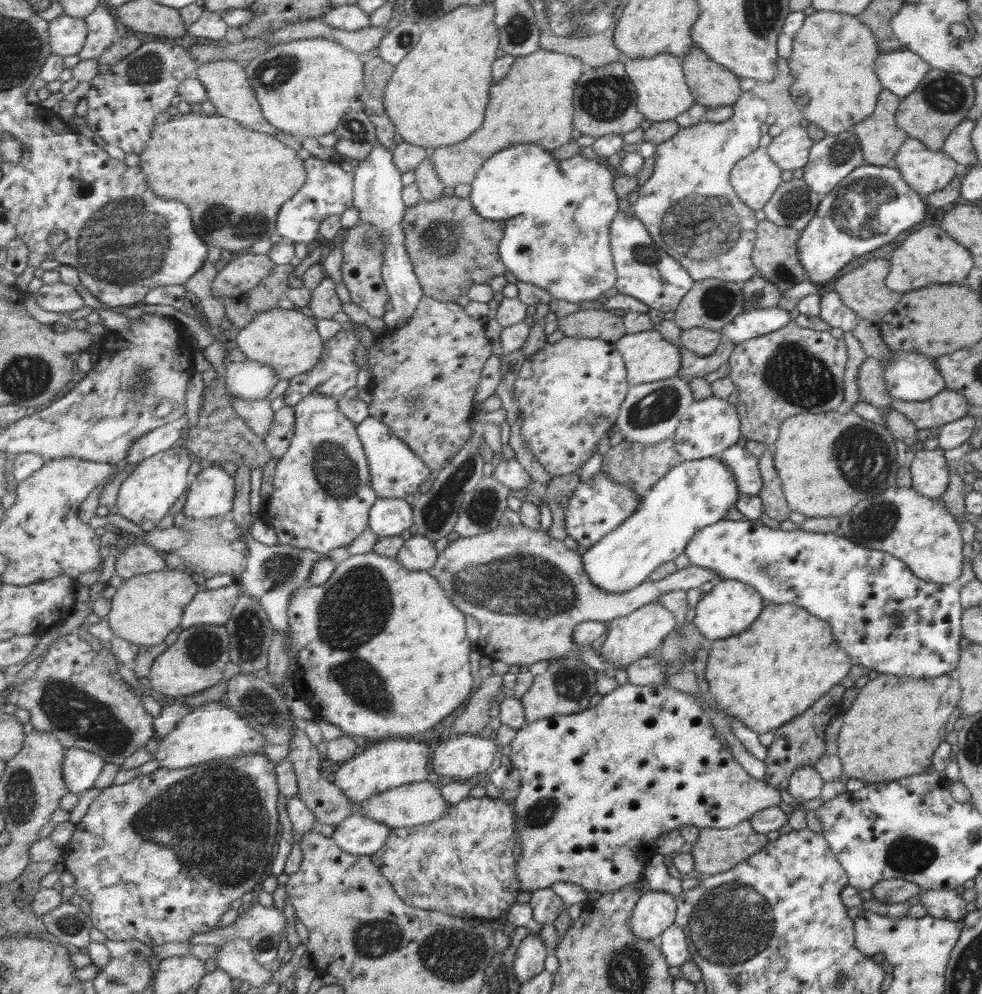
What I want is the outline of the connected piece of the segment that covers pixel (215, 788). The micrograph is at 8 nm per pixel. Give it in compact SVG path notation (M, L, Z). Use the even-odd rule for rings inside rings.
M252 754L242 758L216 759L207 763L202 763L200 766L194 766L194 768L178 768L176 770L172 768L160 767L153 773L139 776L132 782L125 783L123 785L112 785L111 787L104 789L100 796L93 800L93 803L91 804L88 812L85 814L85 817L75 826L72 826L71 839L64 847L63 854L66 871L76 876L78 894L90 902L92 908L91 916L94 919L96 929L103 931L106 934L106 938L112 940L140 940L150 945L163 945L173 942L191 942L194 935L204 934L204 932L212 932L212 930L220 927L222 916L224 916L224 914L232 908L232 904L234 904L236 900L240 900L244 894L256 894L258 889L261 887L262 882L270 873L270 868L272 864L274 864L274 860L276 860L274 852L276 852L276 842L278 842L278 834L280 834L280 828L282 828L282 822L280 822L280 810L278 810L278 800L280 800L281 787L277 773L277 764L273 760L270 760L270 758L268 758L265 754Z

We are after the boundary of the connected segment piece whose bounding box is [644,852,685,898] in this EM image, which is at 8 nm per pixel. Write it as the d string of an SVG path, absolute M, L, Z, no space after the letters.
M660 852L654 855L654 858L649 862L649 866L646 867L644 881L648 882L651 890L668 892L676 898L680 898L685 892L682 888L681 878L670 875L666 855Z

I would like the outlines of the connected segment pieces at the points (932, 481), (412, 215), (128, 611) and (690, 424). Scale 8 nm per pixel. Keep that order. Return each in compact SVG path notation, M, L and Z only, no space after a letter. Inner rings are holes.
M921 449L915 452L915 457L909 467L912 488L922 496L940 497L949 483L948 461L945 451Z
M453 195L436 201L422 201L408 208L403 225L412 264L429 297L463 302L463 296L468 297L475 284L489 284L494 277L504 277L509 272L501 257L507 220L496 221L482 216L470 197Z
M166 568L160 572L136 575L117 589L107 619L118 637L140 646L158 646L182 625L186 610L199 592L196 580L182 570Z
M710 396L690 404L678 427L675 445L685 461L700 460L722 455L726 449L736 445L740 435L741 419L737 408L727 399Z

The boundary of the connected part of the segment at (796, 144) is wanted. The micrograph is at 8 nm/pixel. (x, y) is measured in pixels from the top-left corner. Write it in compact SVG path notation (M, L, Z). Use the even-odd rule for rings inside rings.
M799 126L784 129L767 147L770 159L782 171L795 171L808 163L815 142L809 136L809 130Z

